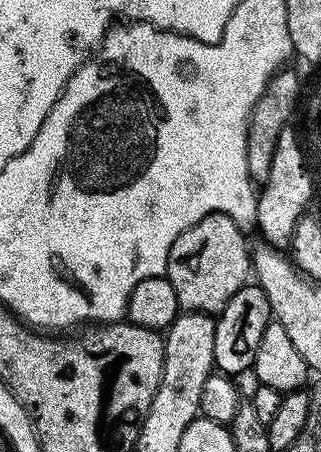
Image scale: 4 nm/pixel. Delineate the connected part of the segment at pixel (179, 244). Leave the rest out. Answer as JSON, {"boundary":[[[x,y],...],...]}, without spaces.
{"boundary":[[[213,212],[172,242],[165,278],[172,282],[182,312],[222,312],[224,306],[232,302],[232,294],[251,279],[252,248],[246,245],[246,236],[242,232],[245,232],[243,225],[233,218],[223,212]]]}

